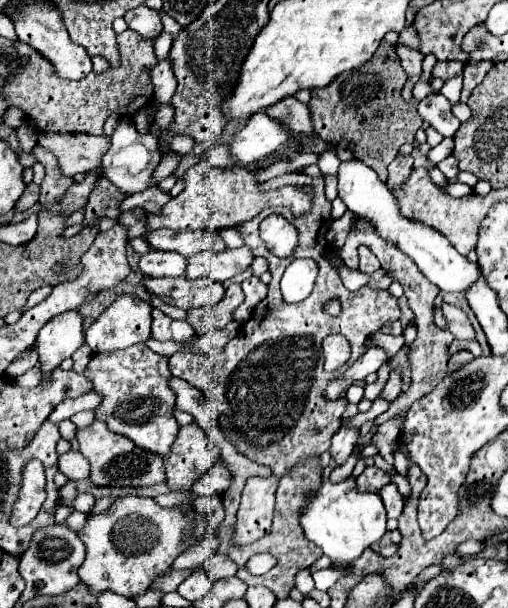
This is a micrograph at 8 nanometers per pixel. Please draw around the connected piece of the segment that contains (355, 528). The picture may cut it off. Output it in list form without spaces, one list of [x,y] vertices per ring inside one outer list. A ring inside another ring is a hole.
[[[346,478],[340,484],[324,482],[316,490],[310,504],[302,508],[300,524],[306,538],[318,544],[332,562],[348,564],[360,558],[366,548],[380,542],[386,532],[386,512],[378,494],[358,492],[356,482],[352,478]]]

